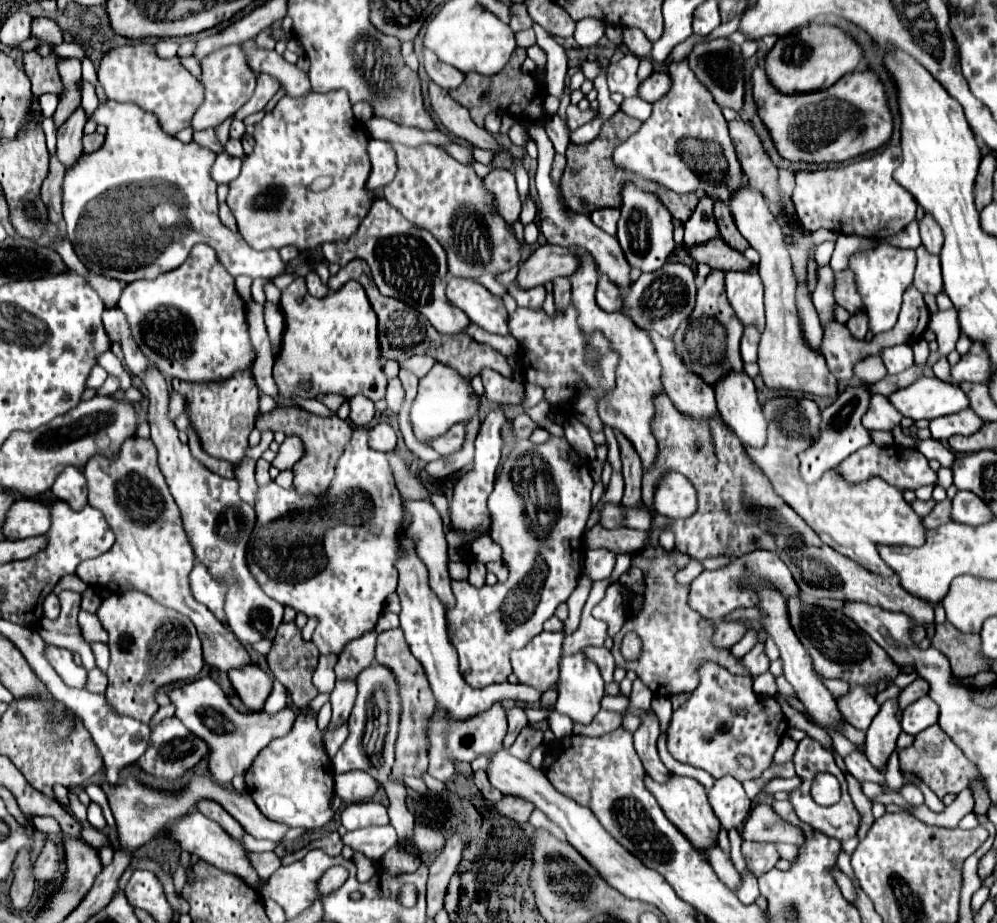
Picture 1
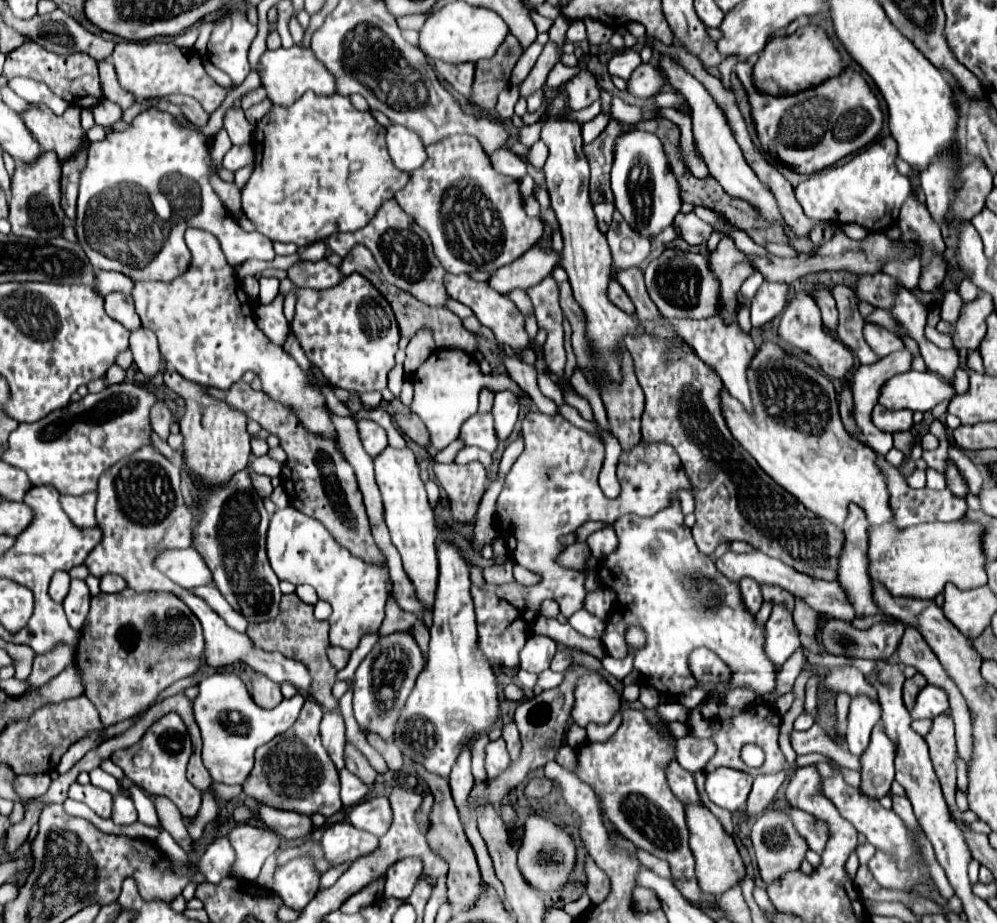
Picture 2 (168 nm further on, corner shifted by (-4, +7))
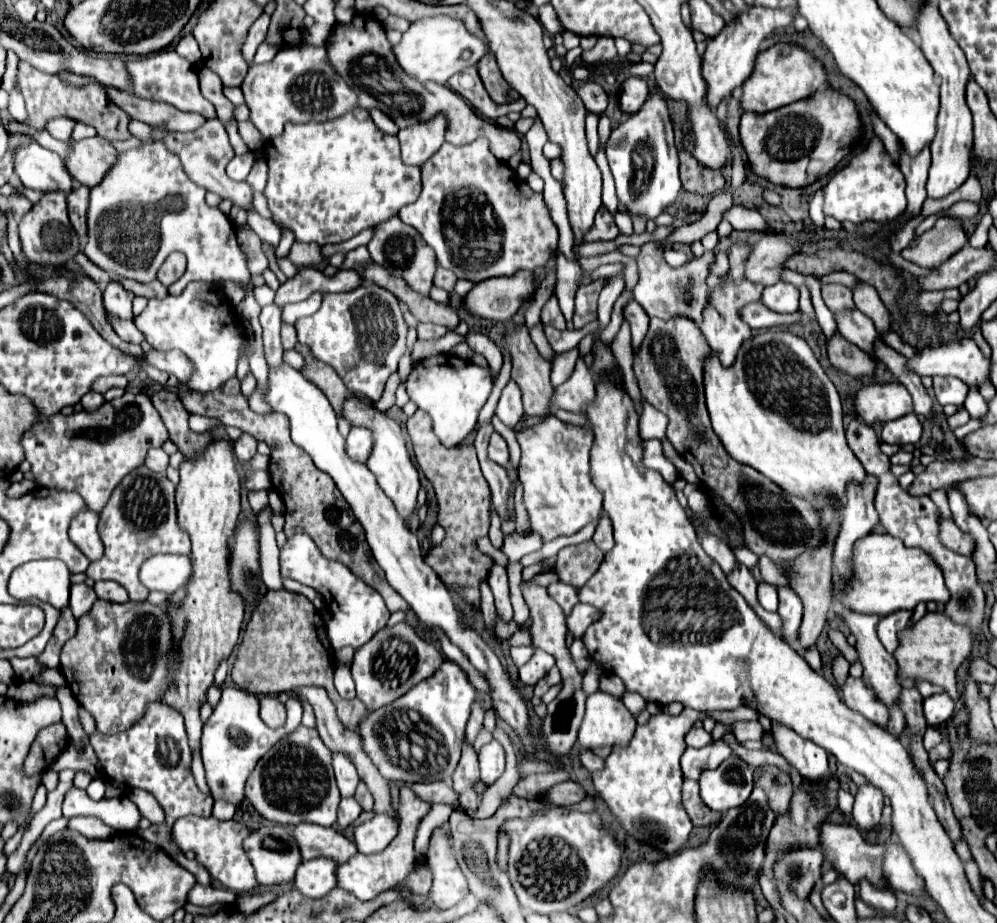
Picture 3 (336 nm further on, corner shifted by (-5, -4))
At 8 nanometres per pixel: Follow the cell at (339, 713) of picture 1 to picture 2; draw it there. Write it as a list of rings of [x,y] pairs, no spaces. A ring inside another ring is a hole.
[[[325,713],[321,719],[321,741],[331,761],[341,771],[345,767],[345,723],[341,713]]]

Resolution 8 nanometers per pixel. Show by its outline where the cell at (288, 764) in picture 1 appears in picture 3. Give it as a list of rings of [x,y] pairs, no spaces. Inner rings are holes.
[[[300,724],[292,734],[274,744],[258,760],[258,766],[246,782],[244,796],[256,808],[258,814],[276,824],[336,824],[340,792],[336,788],[334,770],[330,764],[330,750],[320,740],[318,732]]]

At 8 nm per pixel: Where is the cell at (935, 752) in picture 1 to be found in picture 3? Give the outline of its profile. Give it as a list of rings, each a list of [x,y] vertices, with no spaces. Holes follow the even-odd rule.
[[[944,736],[944,738],[942,738],[942,742],[940,742],[938,746],[934,746],[928,754],[930,754],[930,762],[932,762],[932,764],[934,764],[934,762],[938,762],[938,760],[948,760],[948,758],[950,758],[950,754],[952,754],[950,740]]]

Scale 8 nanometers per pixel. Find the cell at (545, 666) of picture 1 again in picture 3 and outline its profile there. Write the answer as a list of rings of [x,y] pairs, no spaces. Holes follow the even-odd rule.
[[[536,650],[534,656],[520,668],[520,680],[522,680],[524,684],[534,686],[554,664],[556,664],[556,660],[554,660],[548,652]]]

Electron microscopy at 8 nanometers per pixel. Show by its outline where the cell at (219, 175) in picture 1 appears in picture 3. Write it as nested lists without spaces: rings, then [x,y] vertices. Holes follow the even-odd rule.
[[[246,152],[246,154],[242,154],[242,156],[234,156],[234,158],[228,162],[228,166],[226,166],[228,178],[232,178],[232,180],[236,180],[236,182],[242,182],[242,180],[248,176],[248,172],[250,172],[250,168],[254,166],[256,160],[258,160],[256,152]]]

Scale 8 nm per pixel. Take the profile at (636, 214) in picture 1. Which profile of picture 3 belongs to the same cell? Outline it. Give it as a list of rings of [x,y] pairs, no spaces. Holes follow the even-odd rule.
[[[650,94],[646,104],[634,116],[612,130],[606,158],[614,174],[618,200],[628,216],[654,220],[676,204],[682,190],[678,178],[678,150],[674,146],[672,122],[662,96]]]

